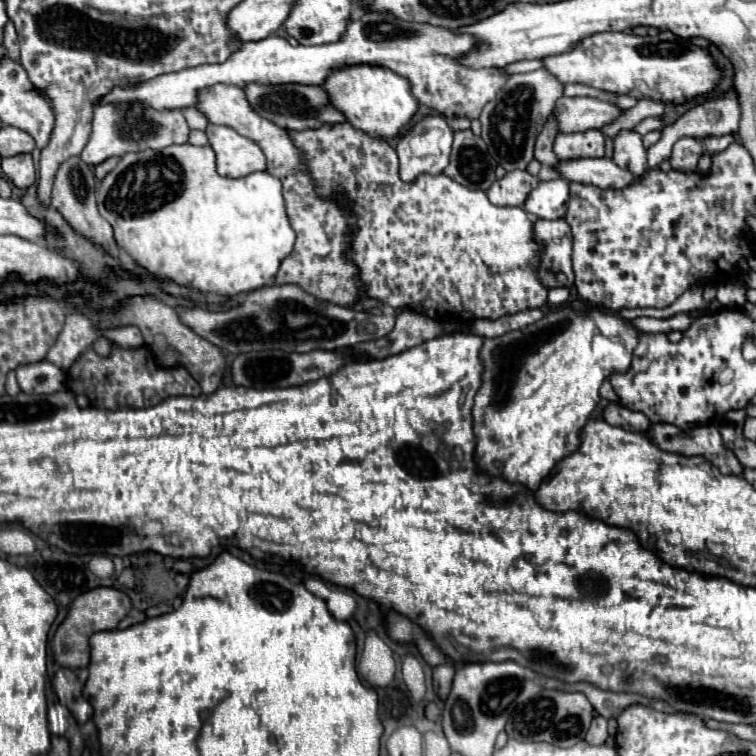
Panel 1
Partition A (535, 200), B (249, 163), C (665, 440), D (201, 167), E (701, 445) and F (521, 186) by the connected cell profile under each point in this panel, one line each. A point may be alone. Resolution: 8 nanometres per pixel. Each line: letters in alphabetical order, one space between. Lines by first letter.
A
B
C E
D
F

